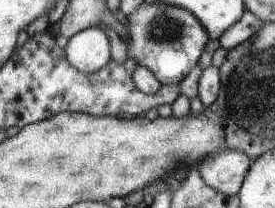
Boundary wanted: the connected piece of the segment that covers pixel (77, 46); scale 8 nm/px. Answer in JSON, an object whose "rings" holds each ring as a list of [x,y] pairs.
{"rings":[[[98,28],[69,37],[64,51],[73,66],[84,73],[96,73],[110,61],[110,41],[106,32]]]}

